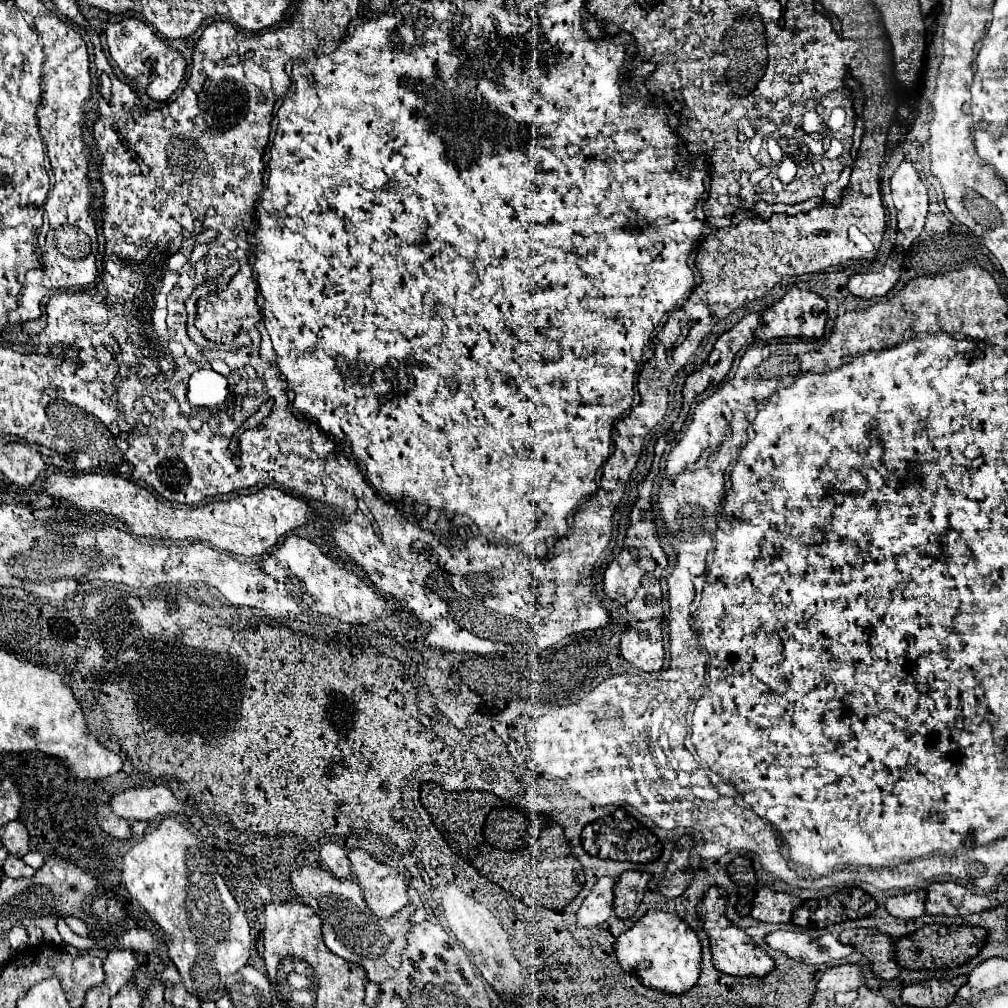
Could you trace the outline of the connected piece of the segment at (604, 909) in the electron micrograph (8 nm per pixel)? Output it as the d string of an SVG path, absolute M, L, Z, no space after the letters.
M601 878L589 896L583 900L581 908L577 910L577 926L579 928L589 928L589 926L599 926L603 924L611 914L611 904L613 904L613 878Z

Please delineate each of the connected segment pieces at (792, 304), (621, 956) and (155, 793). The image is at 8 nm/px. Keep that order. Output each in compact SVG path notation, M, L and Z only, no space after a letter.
M799 288L789 290L779 302L769 306L763 312L751 312L749 316L741 318L739 322L739 342L769 342L773 338L785 338L785 336L805 336L805 338L821 338L825 332L825 320L827 320L827 302L813 294Z
M649 910L633 928L623 932L613 944L615 958L625 972L631 972L647 988L665 994L685 994L699 978L701 944L697 934L675 914Z
M167 786L129 788L111 800L111 810L127 820L151 822L157 816L181 816L185 818L183 804L173 796Z

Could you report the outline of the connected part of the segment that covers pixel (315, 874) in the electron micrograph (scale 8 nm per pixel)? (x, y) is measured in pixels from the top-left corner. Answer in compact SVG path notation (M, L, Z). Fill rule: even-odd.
M297 868L289 874L289 880L297 896L303 898L321 918L323 940L333 954L359 964L371 982L383 982L395 974L397 966L401 964L401 954L407 946L407 932L413 926L409 922L409 914L413 910L403 910L393 914L389 920L381 920L365 906L361 886L357 886L355 880L333 878L333 874L323 868Z

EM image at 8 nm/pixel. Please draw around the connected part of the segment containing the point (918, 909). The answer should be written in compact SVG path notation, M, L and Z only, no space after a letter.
M915 890L909 894L899 894L887 900L887 912L895 918L911 920L925 914L925 890Z

